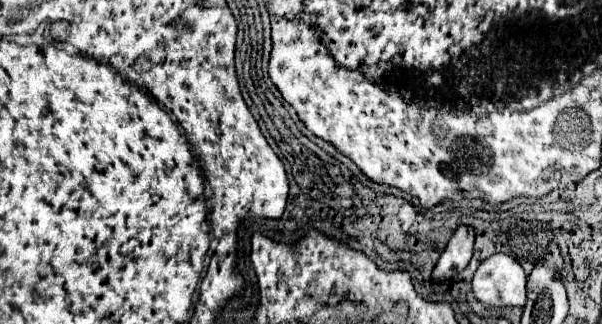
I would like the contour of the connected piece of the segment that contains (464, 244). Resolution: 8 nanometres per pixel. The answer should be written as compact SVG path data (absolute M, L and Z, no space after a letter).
M459 225L455 229L453 237L449 239L441 259L435 265L433 279L437 279L437 281L451 279L459 271L463 271L473 255L473 241L475 241L475 231L467 225Z

